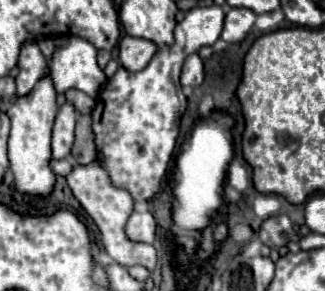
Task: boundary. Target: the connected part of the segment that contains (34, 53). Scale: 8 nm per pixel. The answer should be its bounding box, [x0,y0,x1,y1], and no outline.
[16,41,48,95]

